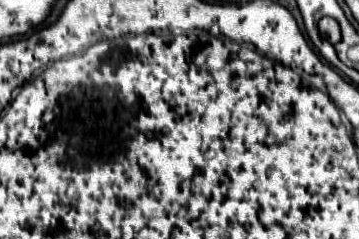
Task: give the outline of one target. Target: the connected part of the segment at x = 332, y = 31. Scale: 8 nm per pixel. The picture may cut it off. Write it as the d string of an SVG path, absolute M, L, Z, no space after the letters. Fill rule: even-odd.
M323 17L323 19L319 21L319 33L321 33L321 37L325 37L331 45L335 45L335 43L341 39L339 25L337 25L337 21L331 19L331 17Z

